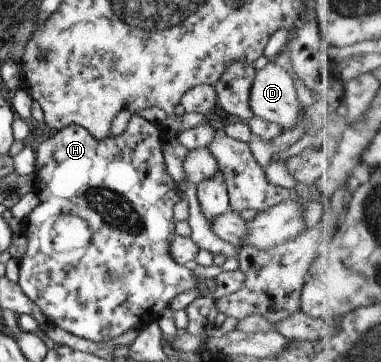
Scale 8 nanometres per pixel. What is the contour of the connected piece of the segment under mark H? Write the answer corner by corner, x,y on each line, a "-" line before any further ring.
142,114
132,115
126,130
120,135
107,136
104,140
96,140
82,126
70,125
60,129
54,136
46,138
35,150
35,186
33,192
38,195
38,206
28,215
26,230
22,232
27,239
27,250
19,262
18,284
22,292
28,296
52,324
66,332
80,336
92,342
110,342
130,328
140,329
156,323
162,310
170,305
170,300
182,292
198,290
200,297
211,297
216,288
215,279
204,280
192,272
192,265
178,263
170,254
170,242
175,235
174,206
180,201
177,184
166,172
162,144
166,139
165,131
159,123
150,122

